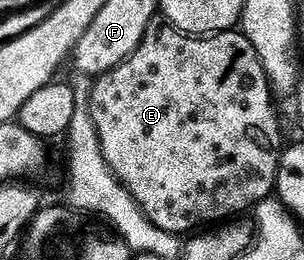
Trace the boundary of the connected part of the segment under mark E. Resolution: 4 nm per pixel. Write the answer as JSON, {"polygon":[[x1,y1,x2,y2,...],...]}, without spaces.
{"polygon":[[153,19,145,27,145,33,141,37,144,45,138,43,137,49,133,50,127,58,128,65,123,65,120,61,100,73,92,82,96,93,90,91,89,111,93,120,94,131,97,132,98,143,100,144,101,155,104,156,109,171,128,189,130,195,140,205,141,211,158,228,177,235,187,234,197,227,207,226,209,223,219,222,221,219,228,219,231,213,236,213,239,209,252,207,256,202,263,200,273,192,276,184,276,166,278,164,278,150,281,148,280,137,276,132,280,125,272,121,272,97,268,75,264,73,263,60,257,49,251,46,252,37,247,32,239,31,235,28,224,29,221,33,210,33,207,35,189,35,183,33,176,37,179,30,168,24,163,19]]}

